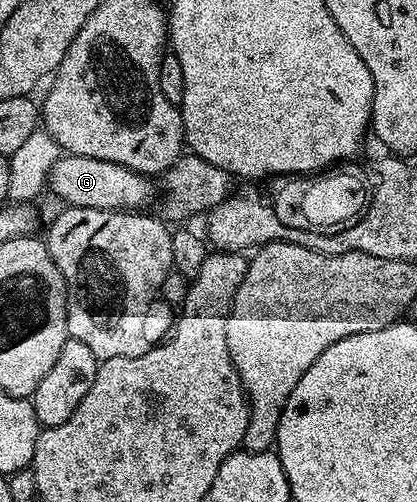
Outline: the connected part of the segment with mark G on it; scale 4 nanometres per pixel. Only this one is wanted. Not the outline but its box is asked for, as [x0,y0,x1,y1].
[48,154,156,212]

